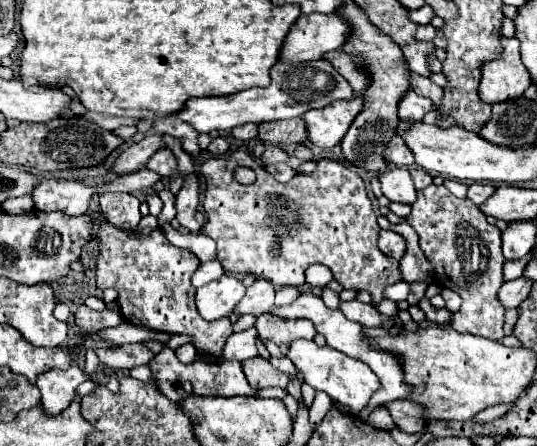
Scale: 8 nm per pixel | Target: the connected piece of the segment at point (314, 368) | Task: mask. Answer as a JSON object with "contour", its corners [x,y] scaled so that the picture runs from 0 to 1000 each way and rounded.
{"contour":[[[547,762],[533,798],[551,816],[551,825],[559,825],[570,861],[577,861],[585,874],[607,879],[622,901],[648,910],[655,928],[674,924],[685,910],[696,879],[708,874],[708,852],[700,848],[700,839],[693,839],[693,830],[685,830],[685,821],[678,821],[678,812],[648,803],[644,794],[633,794],[615,776],[596,780],[577,762]]]}

